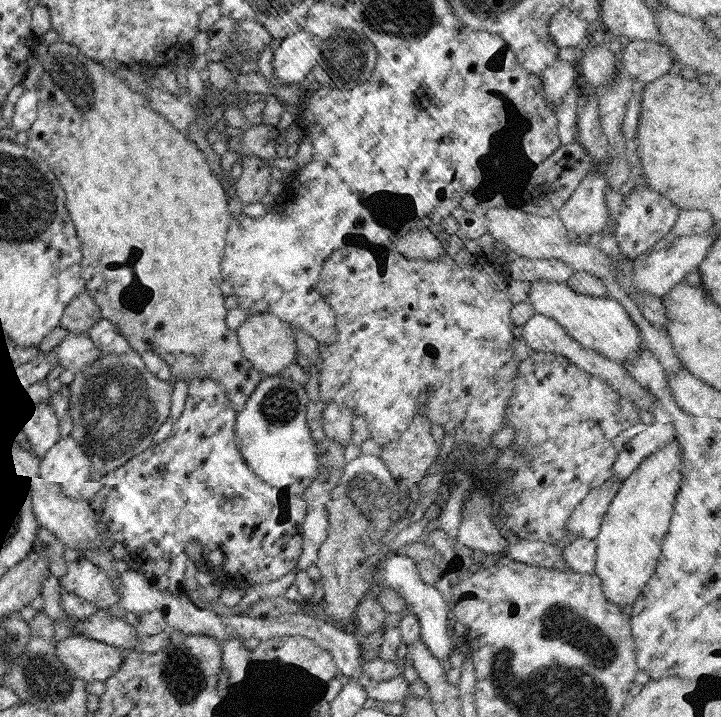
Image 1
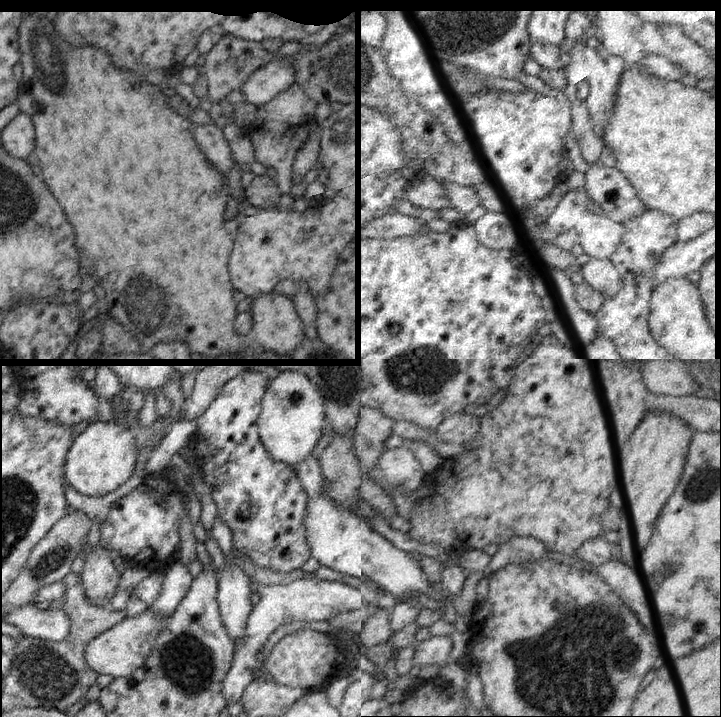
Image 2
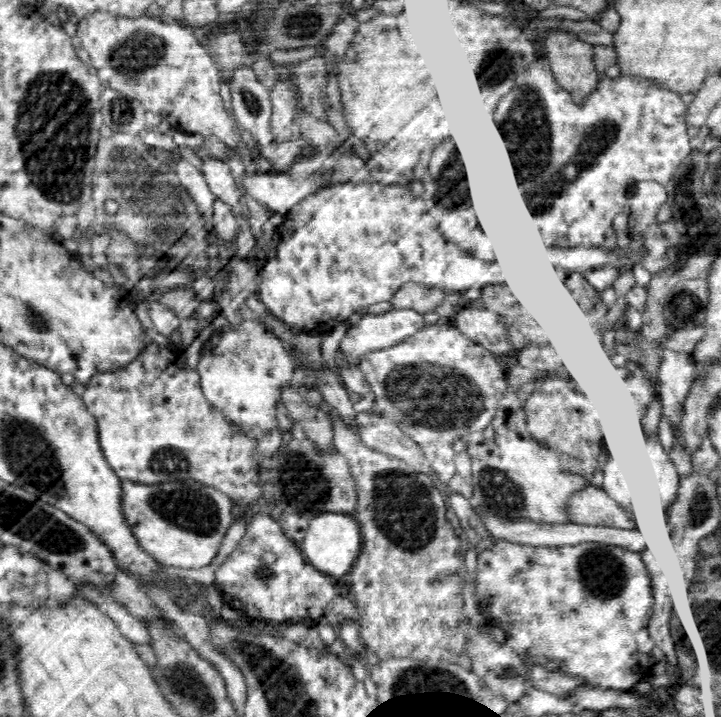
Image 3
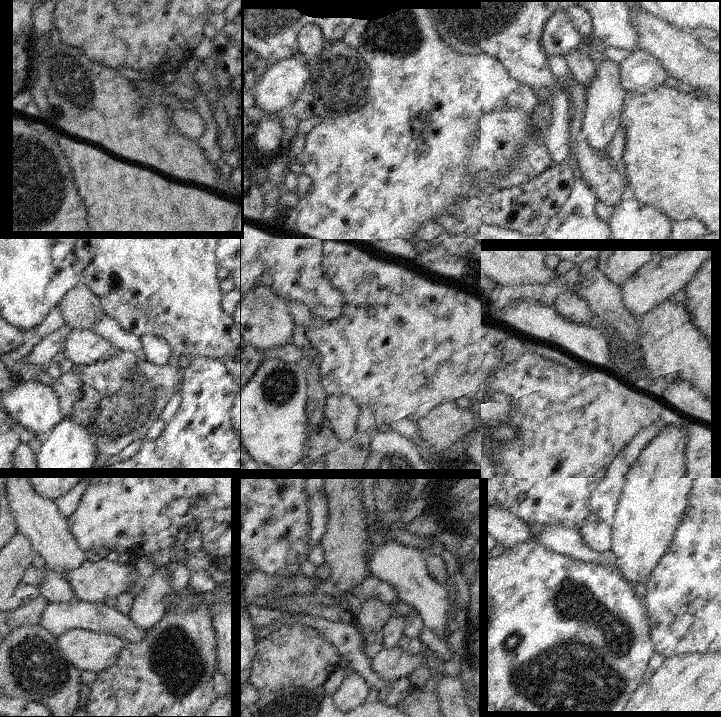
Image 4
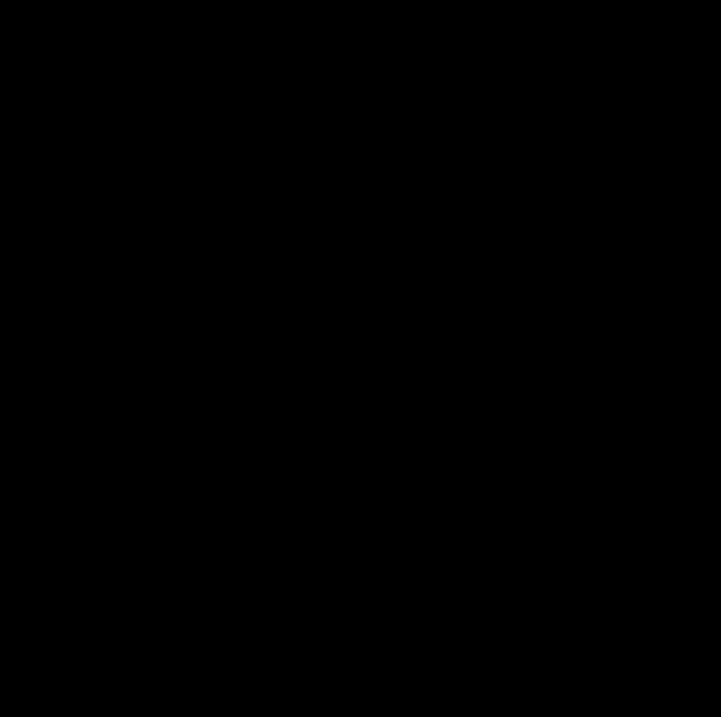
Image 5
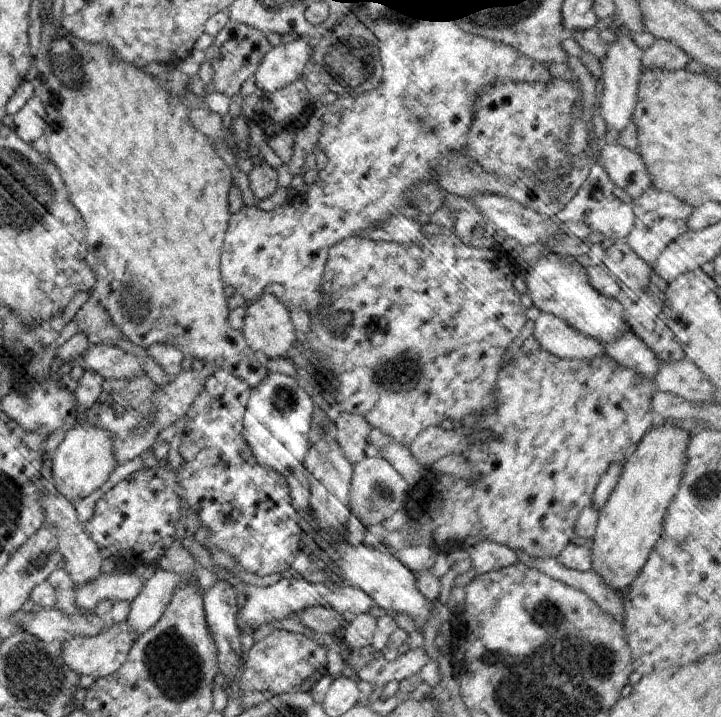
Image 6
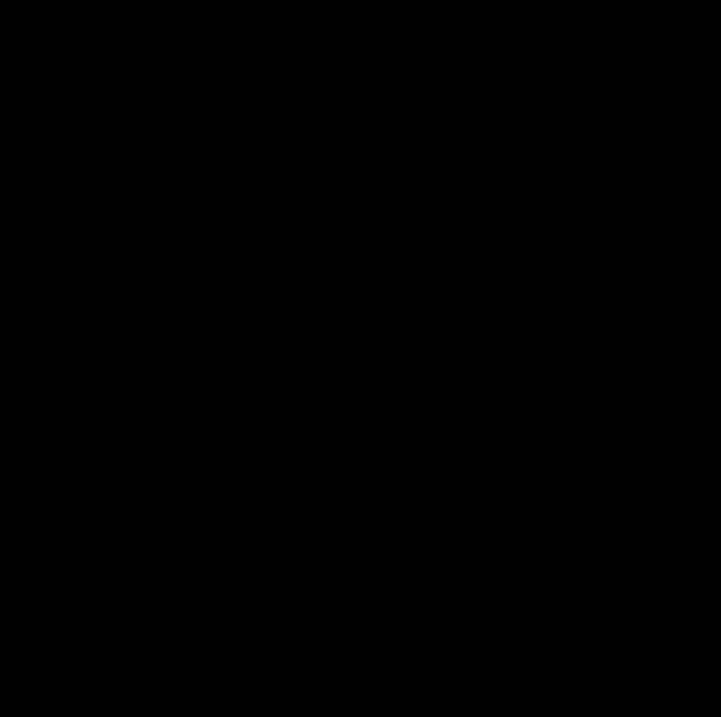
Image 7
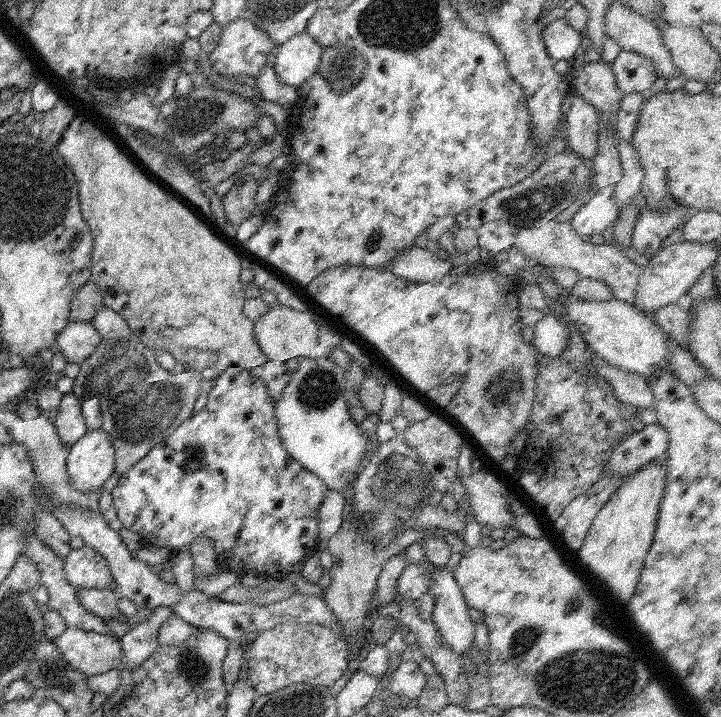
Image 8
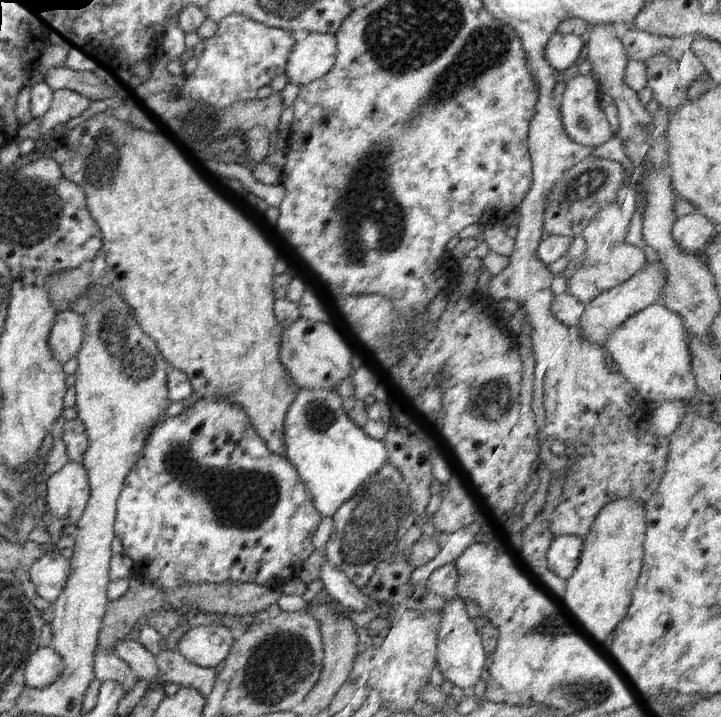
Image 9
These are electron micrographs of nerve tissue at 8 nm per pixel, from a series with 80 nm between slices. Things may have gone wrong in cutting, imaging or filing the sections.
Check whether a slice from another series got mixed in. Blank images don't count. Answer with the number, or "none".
3

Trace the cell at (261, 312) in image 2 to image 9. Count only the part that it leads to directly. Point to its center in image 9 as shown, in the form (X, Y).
(318, 356)

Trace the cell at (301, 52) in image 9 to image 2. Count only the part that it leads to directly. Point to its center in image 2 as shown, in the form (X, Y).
(261, 88)

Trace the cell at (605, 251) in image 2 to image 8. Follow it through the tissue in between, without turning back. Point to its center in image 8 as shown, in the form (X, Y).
(601, 215)

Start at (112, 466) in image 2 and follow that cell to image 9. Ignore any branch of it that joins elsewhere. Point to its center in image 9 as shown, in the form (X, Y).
(68, 493)

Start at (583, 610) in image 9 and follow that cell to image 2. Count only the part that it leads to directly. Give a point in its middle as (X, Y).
(653, 460)

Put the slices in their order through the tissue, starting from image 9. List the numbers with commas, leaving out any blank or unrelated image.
9, 8, 1, 4, 6, 2

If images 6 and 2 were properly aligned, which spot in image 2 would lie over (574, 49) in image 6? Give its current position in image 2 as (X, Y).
(540, 71)

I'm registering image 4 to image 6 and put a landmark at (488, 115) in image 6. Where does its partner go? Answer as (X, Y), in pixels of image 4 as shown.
(474, 139)

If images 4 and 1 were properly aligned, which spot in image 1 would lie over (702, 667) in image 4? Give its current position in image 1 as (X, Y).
(689, 684)

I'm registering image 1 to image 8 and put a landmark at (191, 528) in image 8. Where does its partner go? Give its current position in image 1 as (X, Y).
(181, 540)

